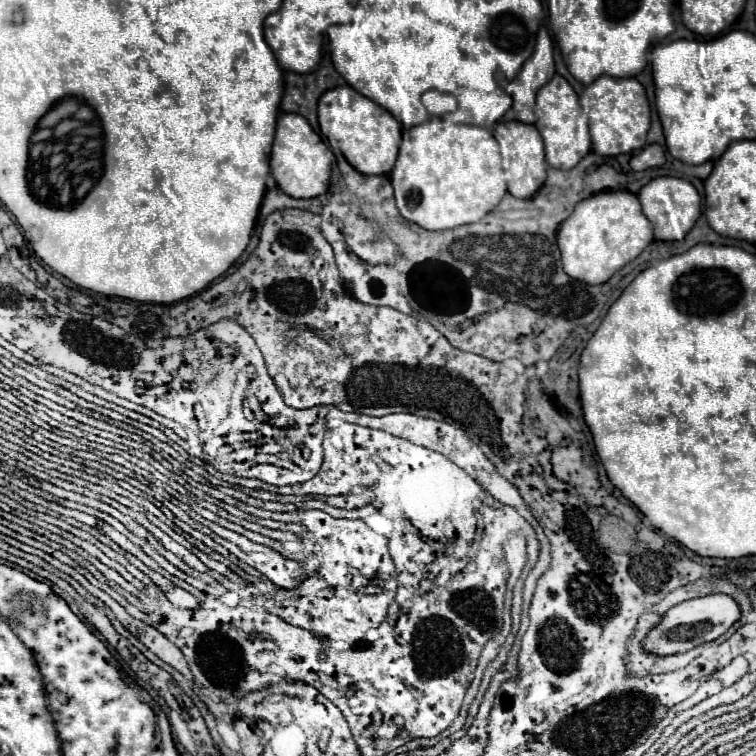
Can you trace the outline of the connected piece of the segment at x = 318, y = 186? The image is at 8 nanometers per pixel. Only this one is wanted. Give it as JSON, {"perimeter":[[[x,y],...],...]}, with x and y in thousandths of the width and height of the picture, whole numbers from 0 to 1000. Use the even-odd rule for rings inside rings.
{"perimeter":[[[370,151],[365,164],[365,183],[357,204],[357,225],[370,246],[386,262],[415,262],[434,253],[438,220],[443,208],[438,198],[426,188],[426,183],[413,172],[402,153]]]}

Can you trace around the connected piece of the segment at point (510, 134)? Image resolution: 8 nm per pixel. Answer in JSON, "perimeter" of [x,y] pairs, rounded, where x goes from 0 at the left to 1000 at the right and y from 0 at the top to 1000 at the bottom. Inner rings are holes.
{"perimeter":[[[677,159],[677,161],[659,161],[651,169],[651,177],[661,190],[664,220],[672,235],[672,254],[683,262],[704,262],[722,238],[722,212],[720,212],[720,190],[714,175],[704,164],[690,164]]]}

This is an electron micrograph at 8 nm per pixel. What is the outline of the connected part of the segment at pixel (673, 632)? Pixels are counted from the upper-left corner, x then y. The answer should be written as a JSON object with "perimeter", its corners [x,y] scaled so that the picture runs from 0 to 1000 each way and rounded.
{"perimeter":[[[937,786],[929,791],[918,791],[918,794],[907,794],[892,804],[886,804],[876,820],[857,833],[854,844],[849,847],[849,857],[860,865],[868,868],[889,868],[889,865],[902,865],[915,860],[918,854],[926,854],[931,849],[947,847],[952,839],[958,839],[974,820],[979,817],[979,807],[976,799],[971,796],[971,791],[960,788],[960,786]]]}

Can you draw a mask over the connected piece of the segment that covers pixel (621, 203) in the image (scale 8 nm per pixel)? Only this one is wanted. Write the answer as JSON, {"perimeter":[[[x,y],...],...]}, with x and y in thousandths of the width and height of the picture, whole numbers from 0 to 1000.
{"perimeter":[[[802,251],[765,267],[759,280],[738,302],[738,328],[743,336],[746,360],[775,376],[804,373],[862,317],[860,291],[854,291],[841,257],[825,251]]]}

